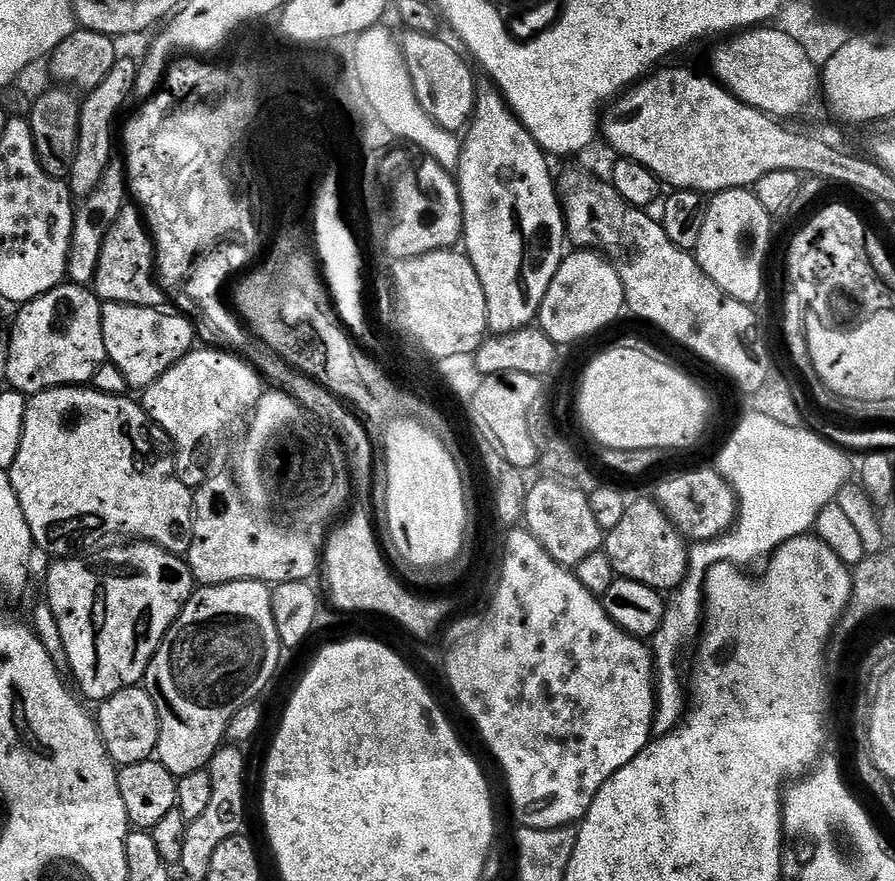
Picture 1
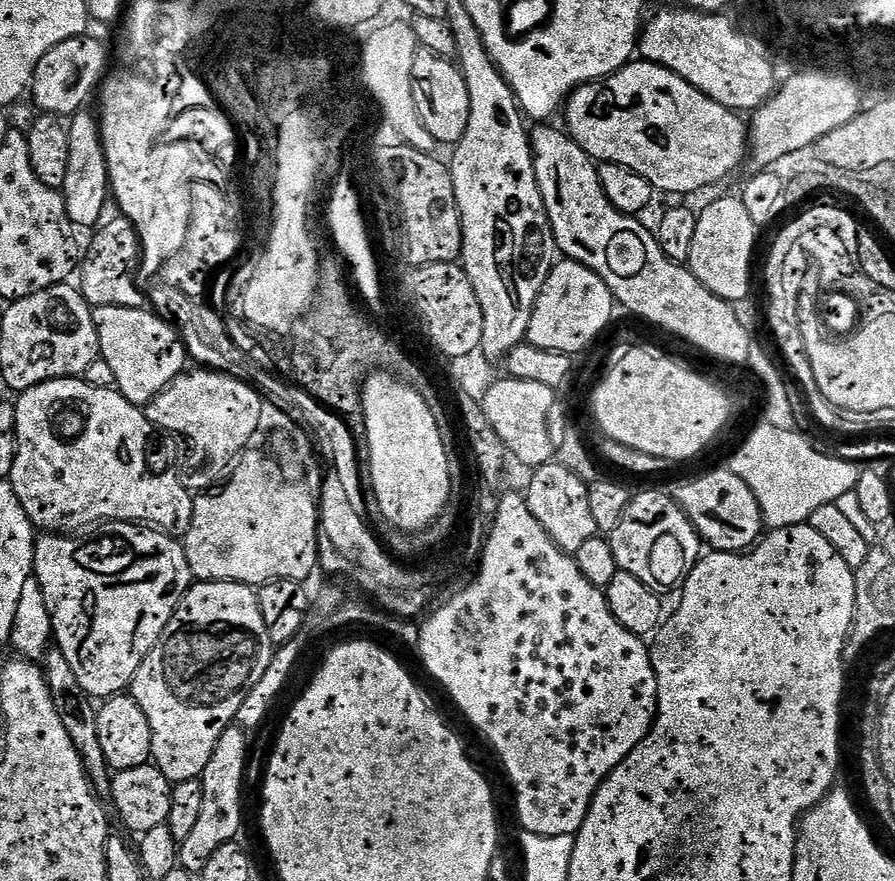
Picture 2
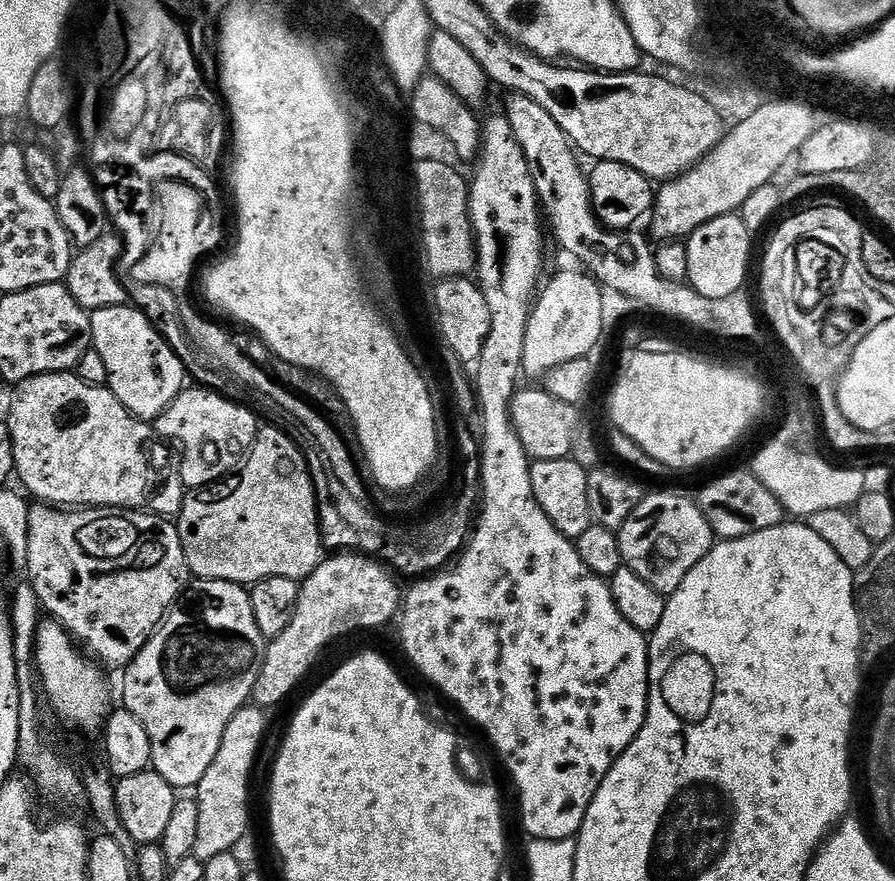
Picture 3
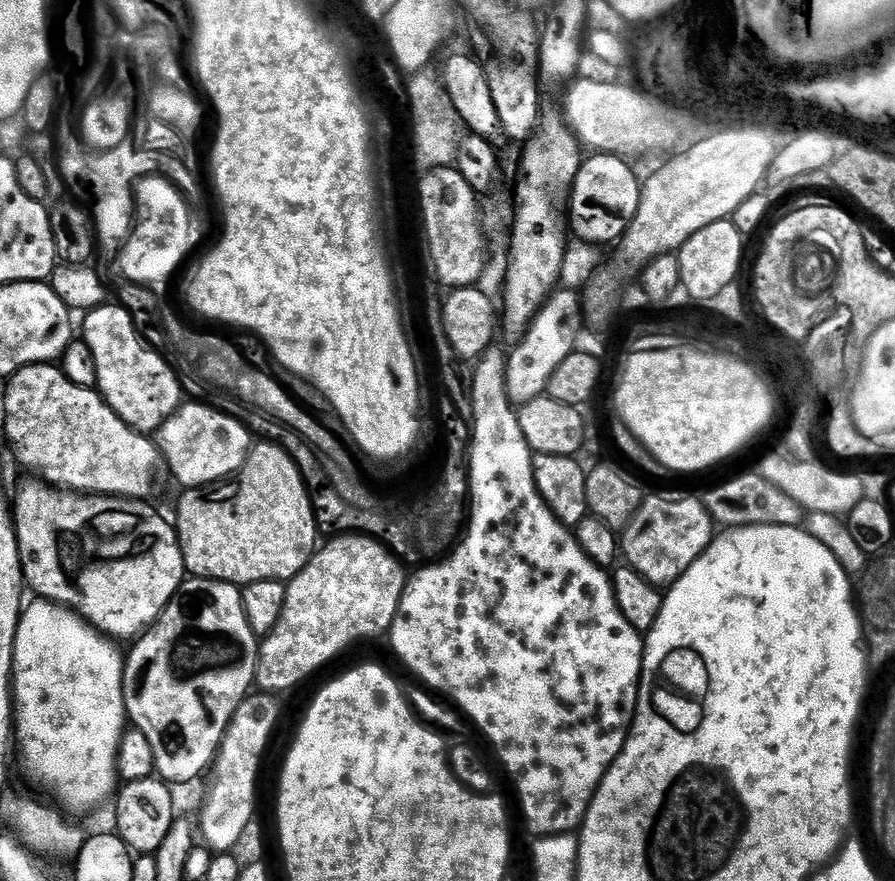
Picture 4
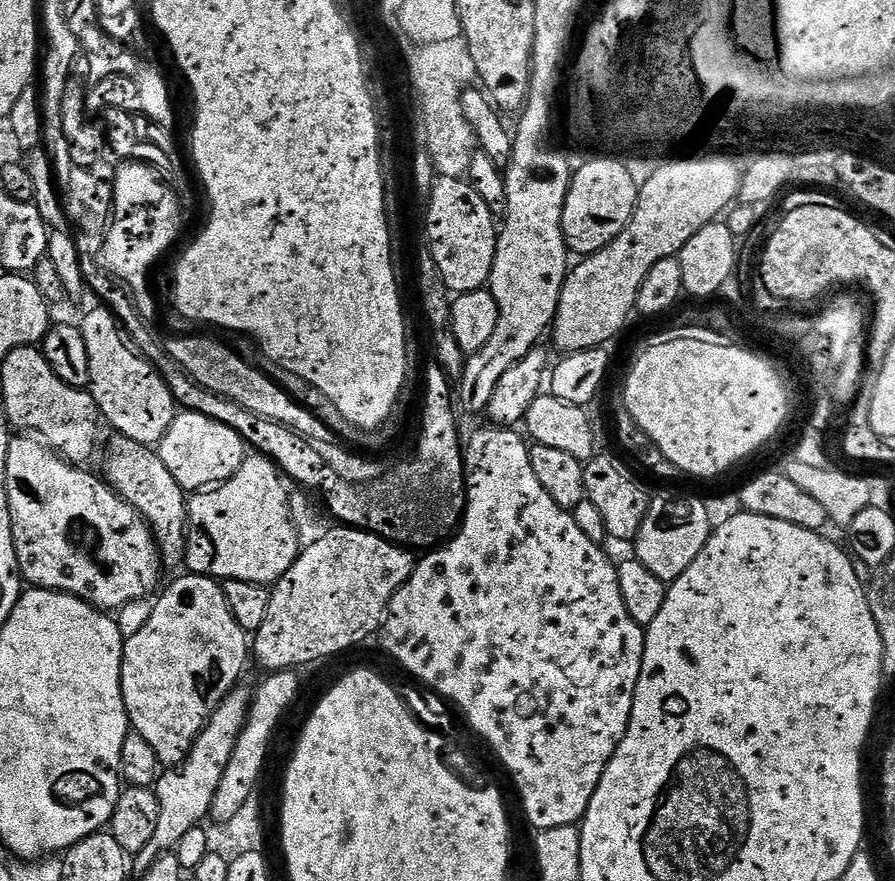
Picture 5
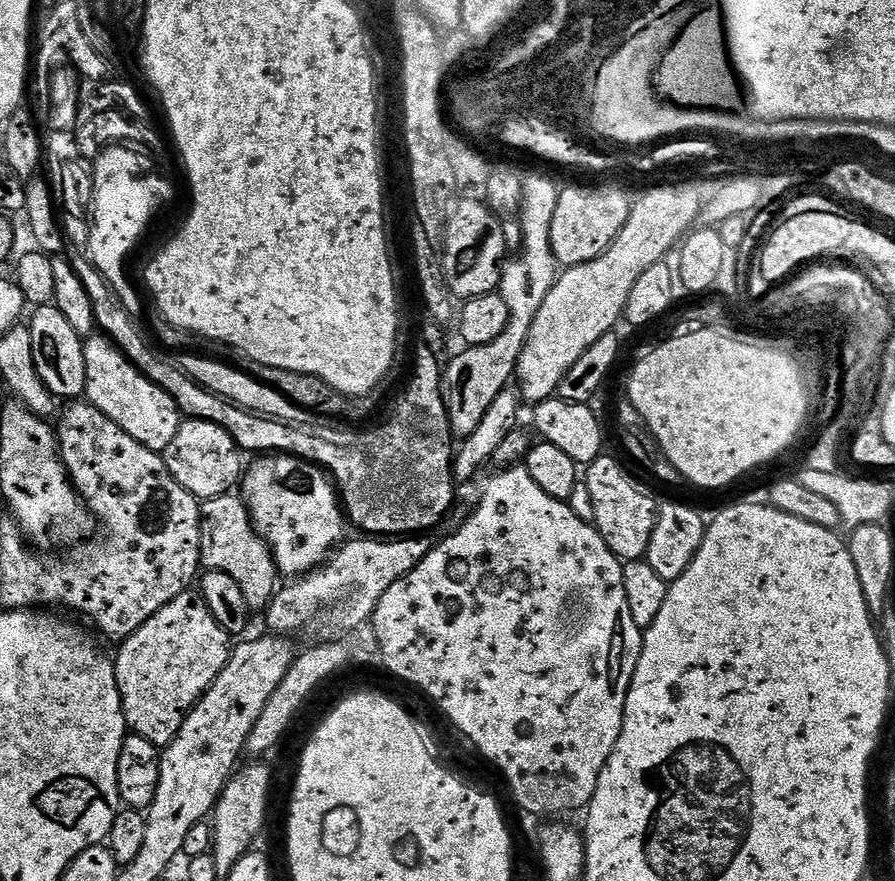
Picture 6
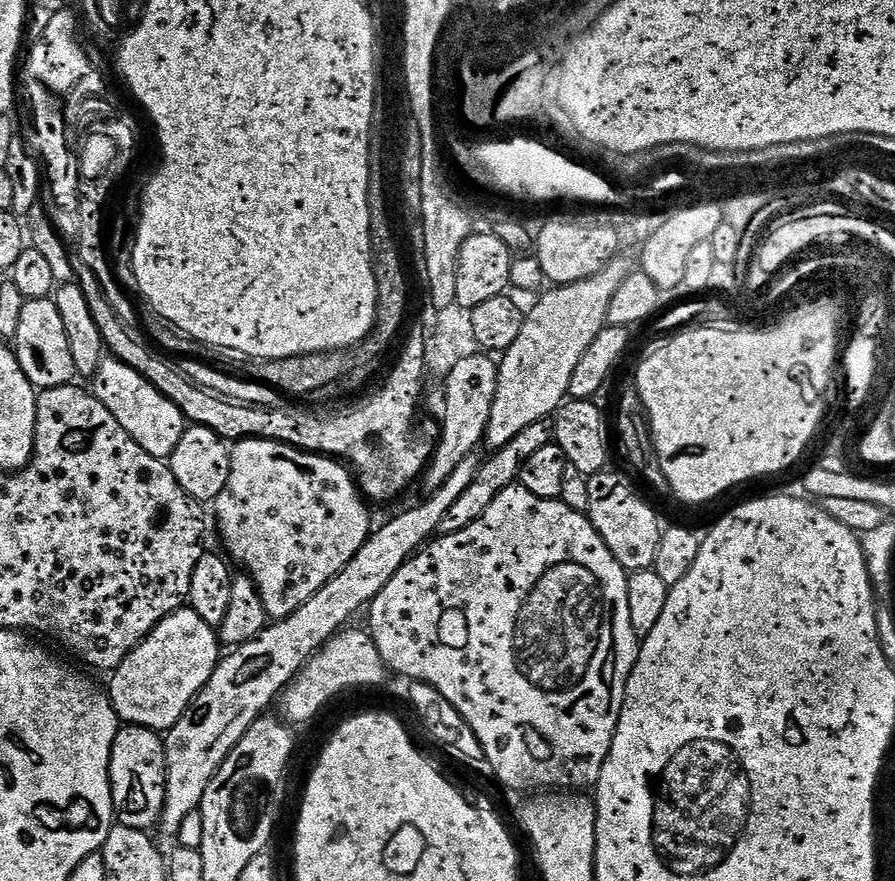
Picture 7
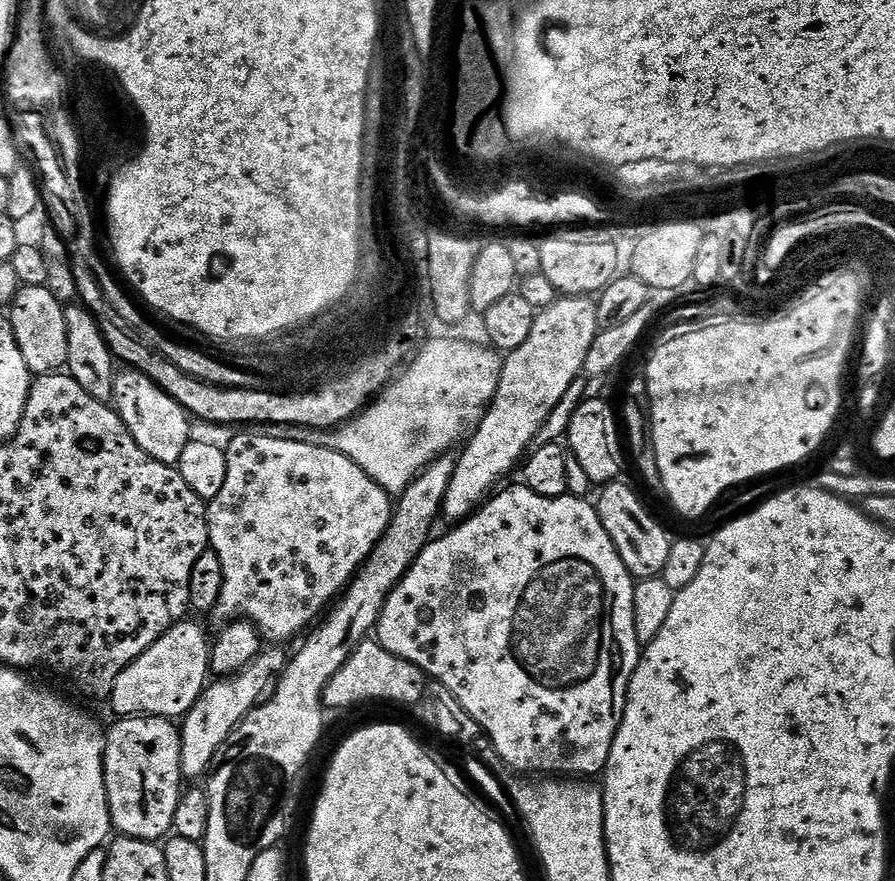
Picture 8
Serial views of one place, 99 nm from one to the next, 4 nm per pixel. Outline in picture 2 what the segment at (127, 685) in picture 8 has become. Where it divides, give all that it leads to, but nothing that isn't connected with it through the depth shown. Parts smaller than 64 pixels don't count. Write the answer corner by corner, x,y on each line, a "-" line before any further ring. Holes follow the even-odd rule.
205,580
193,583
189,587
182,602
176,607
176,613
170,618
166,630
160,635
160,641
154,646
154,650
150,650
150,654
142,662
142,666
138,666
138,674
134,674
130,685
130,694
136,699
138,706
142,706
142,714
146,714
146,722
150,722
152,760
156,767
162,770
162,774
166,774
168,780
175,782
203,777
222,734
226,729
233,727
238,710
242,710
242,702
246,702
250,690
254,690
254,686
258,686
258,678
262,678
262,674
266,674
266,666
270,666
273,651
274,645
270,642
270,634
266,634
266,622
262,622
262,610
258,606
256,592
249,585

